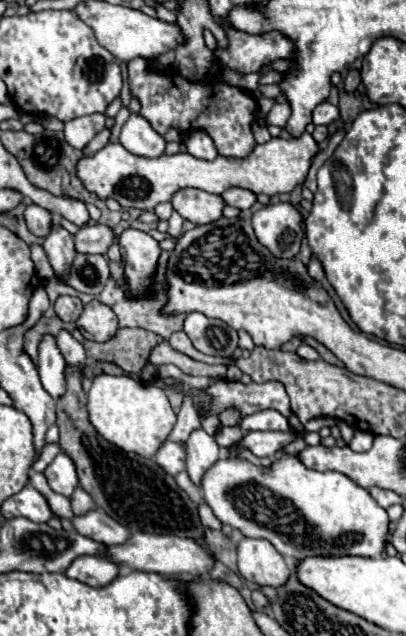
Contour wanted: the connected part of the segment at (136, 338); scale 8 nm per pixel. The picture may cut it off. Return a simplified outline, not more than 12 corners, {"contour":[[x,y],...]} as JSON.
{"contour":[[120,328],[108,342],[84,340],[86,356],[138,374],[162,338]]}

